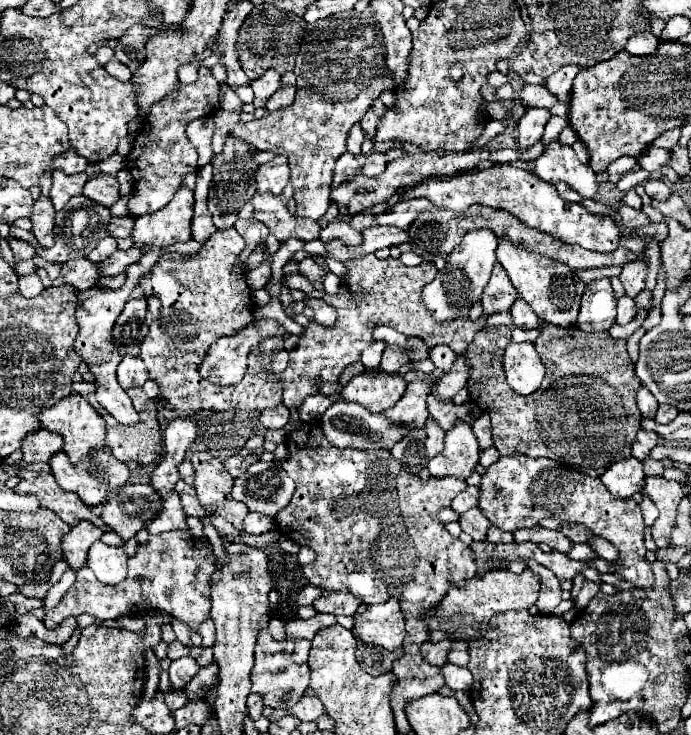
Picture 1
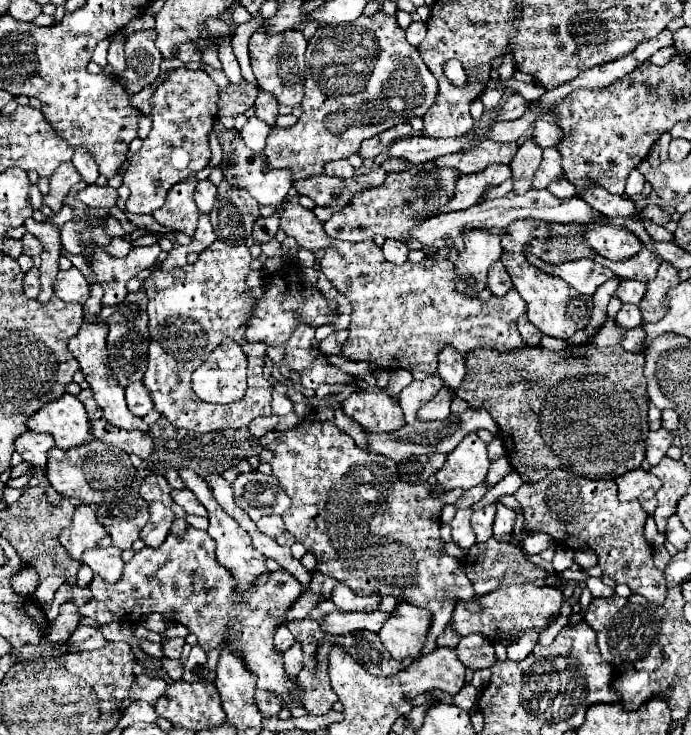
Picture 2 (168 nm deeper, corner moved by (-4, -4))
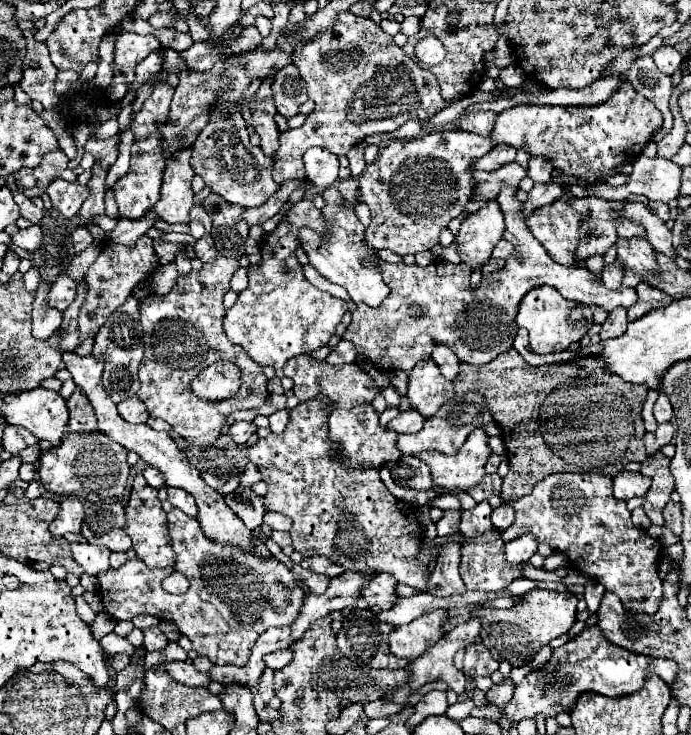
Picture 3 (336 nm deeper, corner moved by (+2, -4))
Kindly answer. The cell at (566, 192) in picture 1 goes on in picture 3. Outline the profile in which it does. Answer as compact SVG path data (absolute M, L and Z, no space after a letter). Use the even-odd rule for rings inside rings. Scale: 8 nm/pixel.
M531 156L527 170L529 170L529 178L533 182L547 182L547 180L551 180L553 164L549 164L549 160L545 160L545 156Z

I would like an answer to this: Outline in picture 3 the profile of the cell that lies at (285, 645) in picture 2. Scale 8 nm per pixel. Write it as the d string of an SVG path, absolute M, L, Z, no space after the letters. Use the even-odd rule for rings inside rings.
M287 648L287 650L277 650L277 652L271 652L271 654L267 654L267 656L263 658L263 662L265 662L269 668L273 668L273 670L279 670L279 668L287 666L287 664L291 662L291 658L293 658L293 652Z

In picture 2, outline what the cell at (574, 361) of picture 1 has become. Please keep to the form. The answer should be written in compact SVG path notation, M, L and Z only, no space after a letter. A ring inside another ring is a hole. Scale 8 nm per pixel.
M575 344L575 346L565 346L563 350L547 350L541 346L529 346L519 354L519 360L515 358L515 354L509 352L495 352L491 348L479 348L479 352L469 352L465 356L465 364L467 364L467 374L463 378L463 384L455 390L455 394L465 400L471 408L485 408L493 420L499 424L499 434L503 444L507 444L507 458L513 466L513 470L517 470L525 480L541 480L545 478L551 470L555 468L563 468L567 472L575 472L579 476L585 478L595 478L595 480L615 480L615 476L621 476L623 472L631 470L631 468L639 468L643 458L645 458L645 440L647 440L647 390L645 390L645 376L643 376L643 354L637 352L625 352L621 346L607 346L601 350L595 350L591 344Z

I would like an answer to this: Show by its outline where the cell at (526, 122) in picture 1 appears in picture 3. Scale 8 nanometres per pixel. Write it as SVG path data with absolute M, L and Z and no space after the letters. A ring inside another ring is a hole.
M505 186L497 196L501 210L505 214L505 238L513 246L513 254L507 258L505 268L483 278L477 288L471 286L471 268L467 264L451 264L447 260L433 260L427 266L407 266L407 264L381 264L381 274L391 294L383 300L379 308L369 308L359 304L353 312L353 322L347 326L343 340L355 344L359 354L365 354L377 368L385 372L403 370L409 374L417 362L431 358L433 346L445 344L453 348L461 342L461 362L483 366L495 360L501 352L513 346L517 324L515 316L523 296L537 286L553 286L565 298L585 304L599 306L611 312L617 306L629 308L637 302L637 292L633 288L621 286L609 290L601 284L601 278L587 268L567 268L557 264L539 240L535 240L521 218L521 202L515 198L517 188Z

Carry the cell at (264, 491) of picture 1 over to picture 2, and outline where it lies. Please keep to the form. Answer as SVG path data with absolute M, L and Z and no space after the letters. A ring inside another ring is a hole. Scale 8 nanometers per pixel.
M261 472L237 476L233 482L233 496L235 504L255 522L269 514L283 514L291 504L289 496L279 488L279 480L275 480L273 474Z

